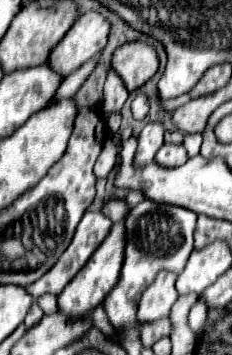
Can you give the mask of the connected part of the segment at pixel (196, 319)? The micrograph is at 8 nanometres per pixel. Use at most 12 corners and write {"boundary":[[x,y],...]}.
{"boundary":[[196,301],[190,309],[190,327],[194,333],[206,323],[206,307]]}

